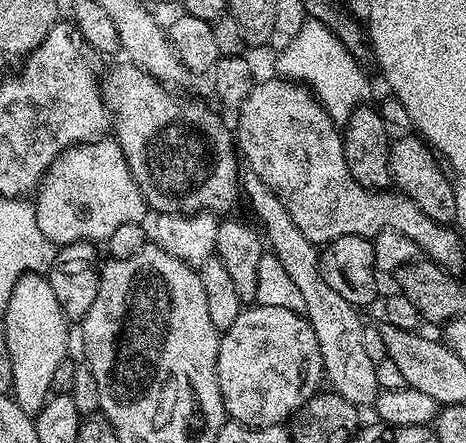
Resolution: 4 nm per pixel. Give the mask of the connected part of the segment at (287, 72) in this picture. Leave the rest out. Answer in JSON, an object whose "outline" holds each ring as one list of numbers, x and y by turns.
{"outline":[[305,21,302,31,294,38,290,47,279,50,276,56,277,78,295,81,309,89,320,100,320,106,337,123,347,121,344,115,344,97,356,97,363,106,368,101,368,77,363,73,361,62,352,57,350,51,330,31,318,21]]}

